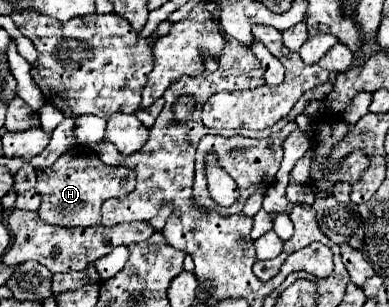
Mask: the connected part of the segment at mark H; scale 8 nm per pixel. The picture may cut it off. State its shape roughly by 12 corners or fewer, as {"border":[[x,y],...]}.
{"border":[[72,147],[36,169],[38,215],[60,227],[100,223],[100,207],[136,173]]}

